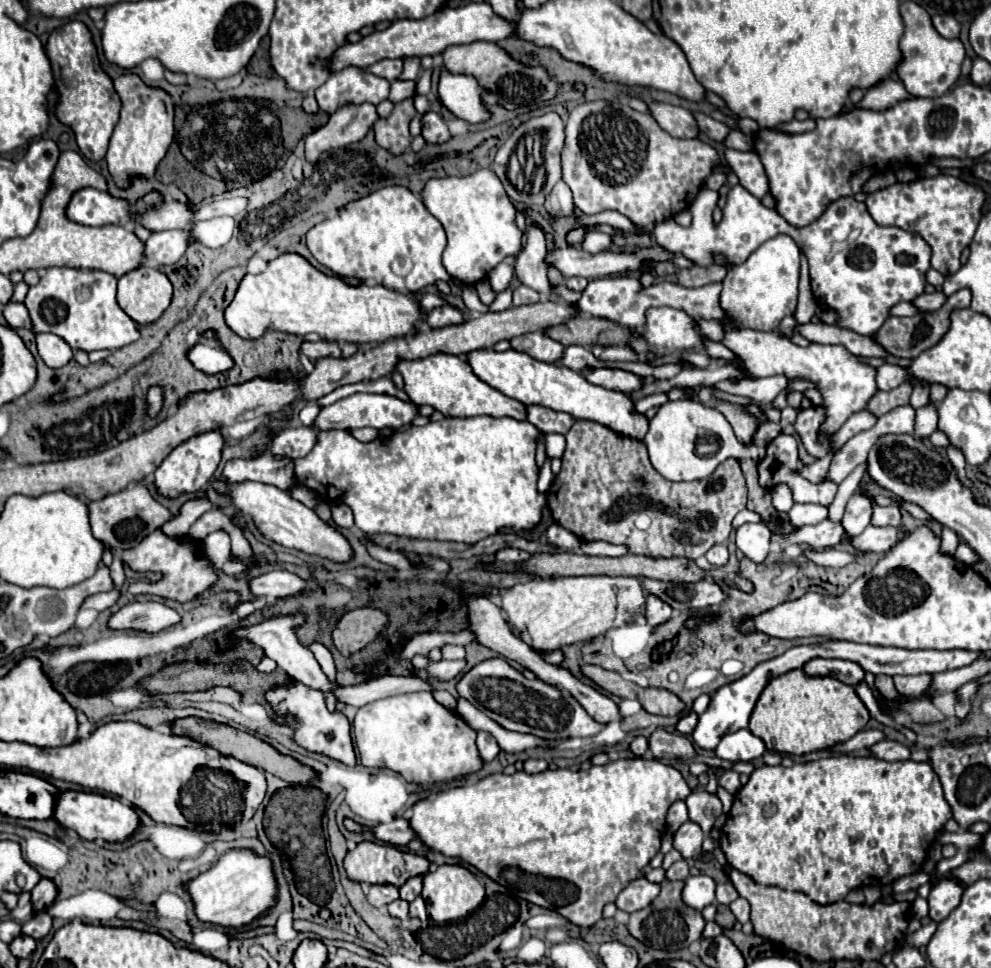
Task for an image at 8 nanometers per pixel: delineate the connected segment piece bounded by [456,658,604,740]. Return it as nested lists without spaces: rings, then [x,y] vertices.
[[[500,658],[476,664],[456,682],[456,690],[462,698],[476,704],[476,708],[480,708],[502,728],[532,734],[542,740],[588,738],[596,736],[604,728],[604,724],[592,720],[570,694],[562,694],[558,688],[546,682],[524,678],[516,668],[512,668],[506,660]]]

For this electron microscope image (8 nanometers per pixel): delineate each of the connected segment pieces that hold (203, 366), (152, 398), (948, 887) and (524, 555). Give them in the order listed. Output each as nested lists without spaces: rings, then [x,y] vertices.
[[[198,342],[188,350],[188,360],[192,366],[204,374],[220,374],[232,368],[234,360],[224,352],[224,346],[220,342]]]
[[[158,384],[152,386],[152,388],[148,388],[146,400],[148,400],[148,416],[160,414],[160,408],[164,406],[164,390]]]
[[[940,878],[936,884],[932,884],[930,890],[930,918],[934,922],[944,920],[958,904],[962,898],[964,886],[956,878]]]
[[[504,548],[504,550],[496,552],[496,558],[498,558],[500,562],[506,562],[506,564],[518,564],[518,562],[524,562],[524,560],[528,560],[528,558],[530,558],[530,554],[528,554],[528,552],[524,552],[524,550]]]

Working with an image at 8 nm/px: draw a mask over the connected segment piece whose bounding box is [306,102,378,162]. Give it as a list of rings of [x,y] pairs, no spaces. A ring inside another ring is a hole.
[[[350,102],[340,106],[334,114],[330,114],[330,120],[324,126],[320,126],[314,134],[306,136],[306,158],[314,162],[316,154],[320,152],[362,140],[376,120],[376,108],[370,102]]]

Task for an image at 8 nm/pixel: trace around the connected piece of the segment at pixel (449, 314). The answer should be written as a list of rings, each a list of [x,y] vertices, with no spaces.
[[[442,306],[442,308],[434,308],[428,316],[426,316],[426,324],[430,324],[432,328],[444,328],[444,326],[452,326],[452,324],[462,324],[464,316],[458,308],[452,306]]]

